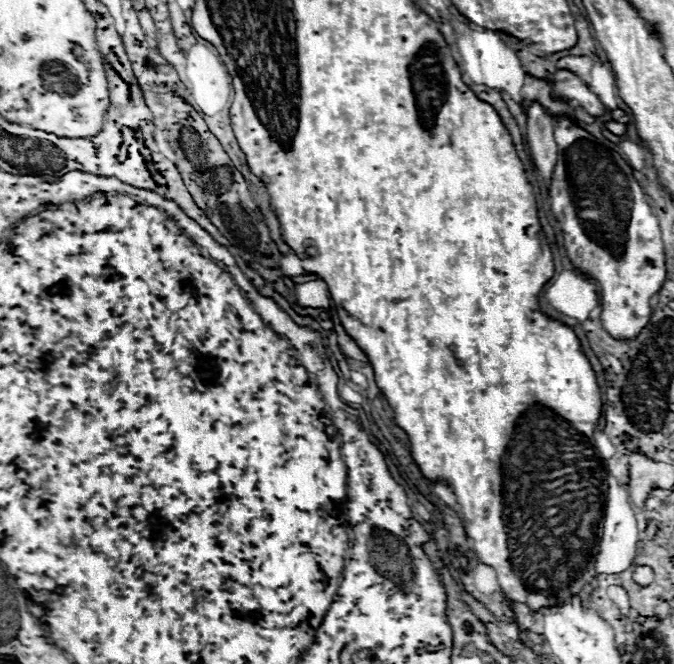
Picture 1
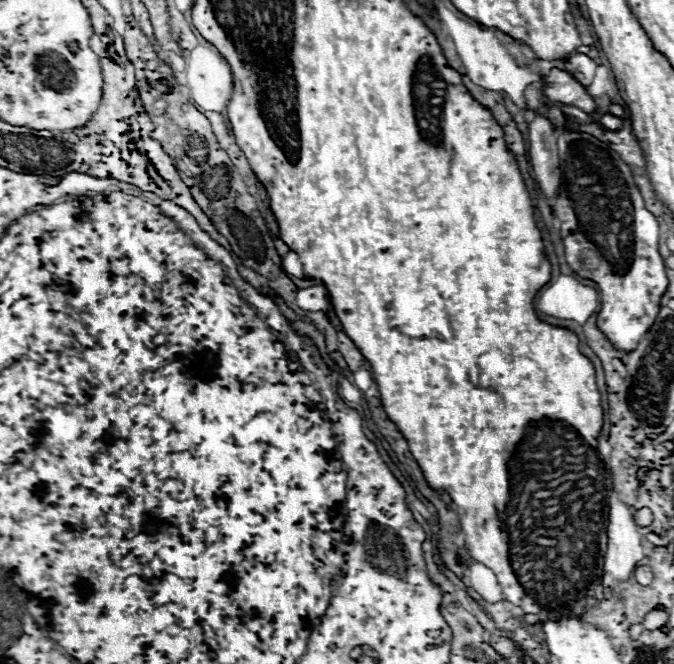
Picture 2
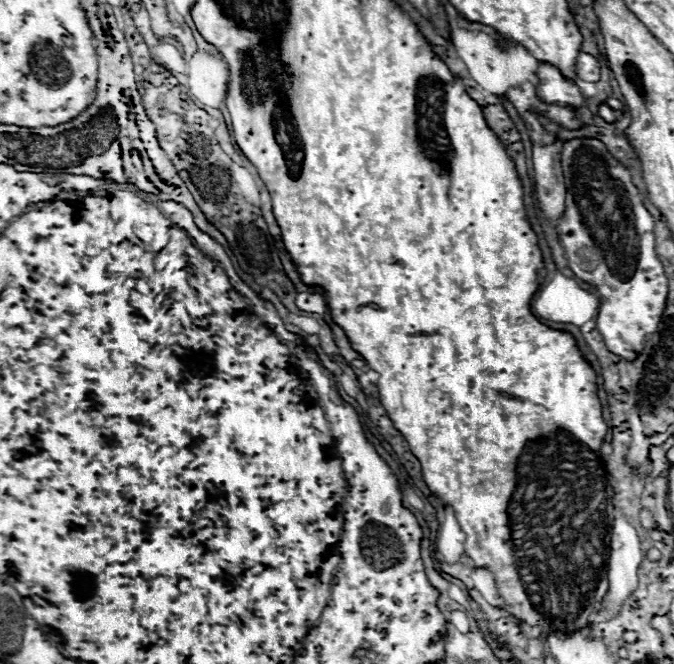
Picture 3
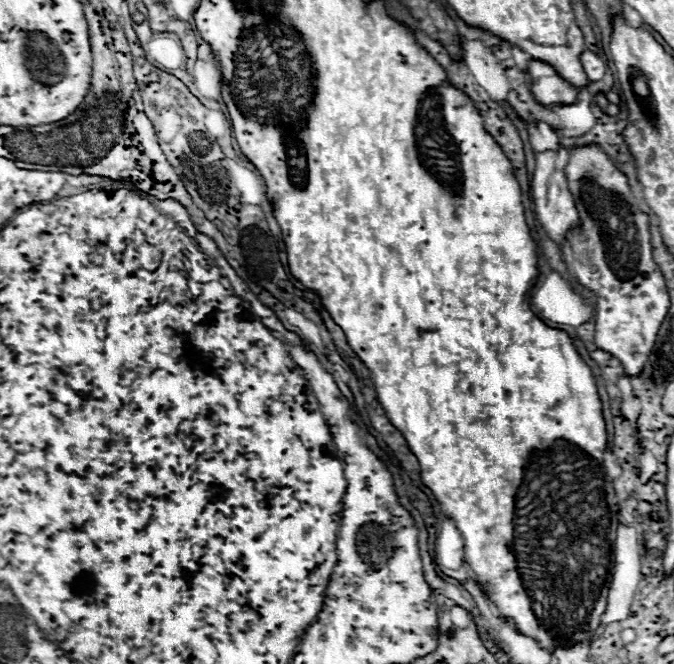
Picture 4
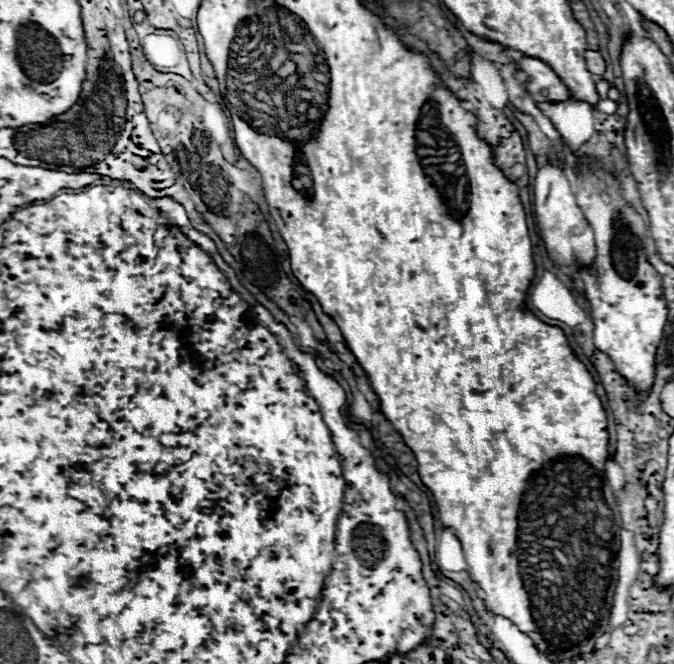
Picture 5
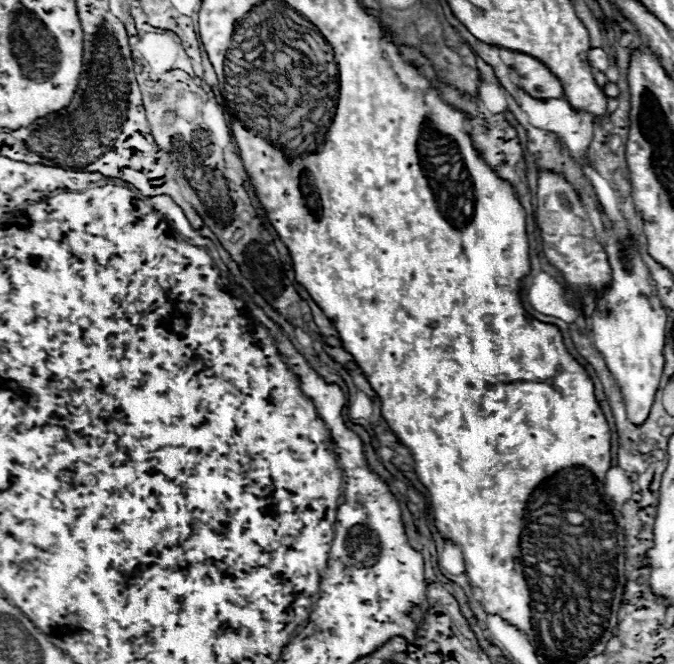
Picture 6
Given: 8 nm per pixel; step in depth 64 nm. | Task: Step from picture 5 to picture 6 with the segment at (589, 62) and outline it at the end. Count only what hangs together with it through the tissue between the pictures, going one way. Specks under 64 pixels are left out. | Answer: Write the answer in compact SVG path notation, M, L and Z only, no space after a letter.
M592 48L592 50L588 52L588 60L590 60L590 64L592 64L594 68L598 68L598 70L604 70L604 68L610 66L608 54L606 54L602 48Z

